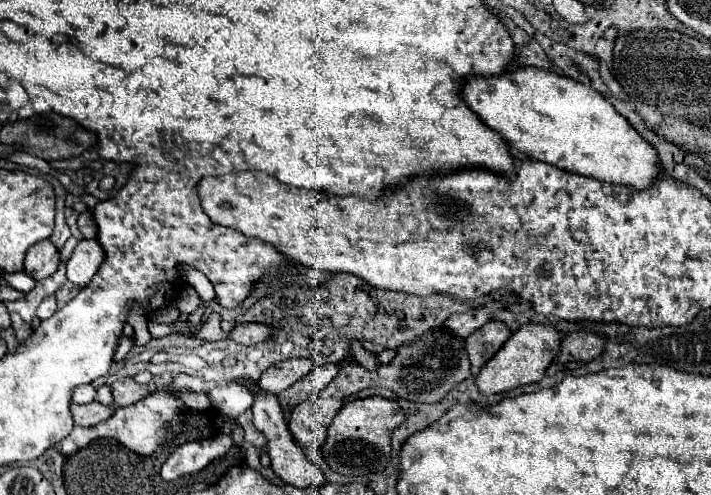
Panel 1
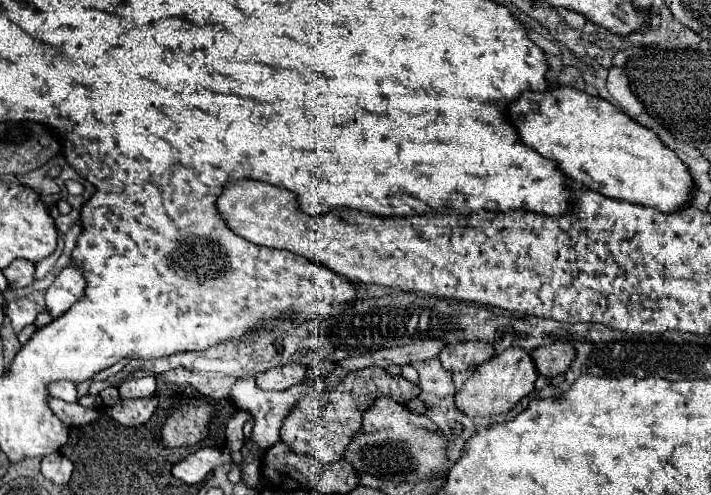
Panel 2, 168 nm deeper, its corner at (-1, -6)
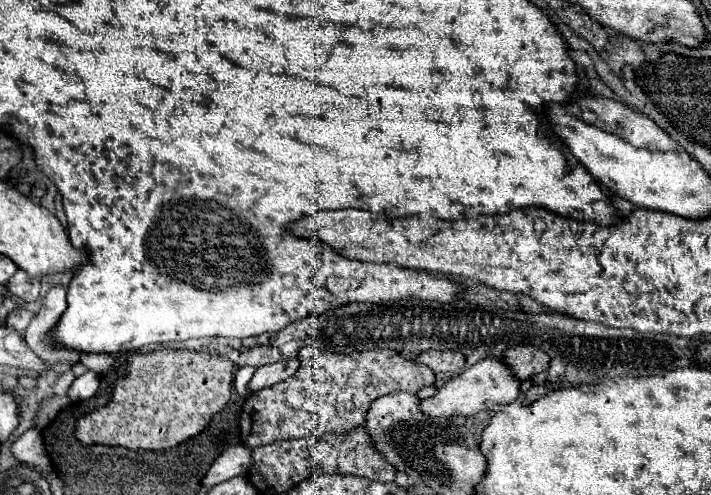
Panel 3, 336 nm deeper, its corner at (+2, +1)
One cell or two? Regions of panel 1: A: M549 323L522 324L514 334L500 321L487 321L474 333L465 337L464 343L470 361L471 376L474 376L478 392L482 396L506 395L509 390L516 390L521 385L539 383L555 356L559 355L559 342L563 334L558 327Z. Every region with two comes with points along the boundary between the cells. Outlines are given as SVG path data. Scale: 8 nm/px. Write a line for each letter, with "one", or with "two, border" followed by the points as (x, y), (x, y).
A: two, border (511, 334), (479, 369), (475, 378)

